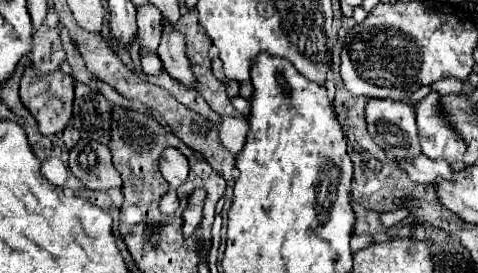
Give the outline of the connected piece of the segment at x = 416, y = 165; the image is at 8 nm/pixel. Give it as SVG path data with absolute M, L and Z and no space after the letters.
M417 156L415 160L401 164L401 168L419 184L435 184L437 178L449 180L453 176L453 170L445 160L429 160L427 156Z

